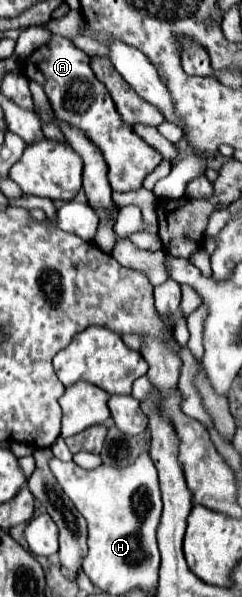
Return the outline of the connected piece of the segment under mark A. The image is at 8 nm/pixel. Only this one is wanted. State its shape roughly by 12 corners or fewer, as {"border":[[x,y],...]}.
{"border":[[52,36],[22,64],[56,118],[102,150],[112,190],[162,154],[126,126],[90,56]]}

